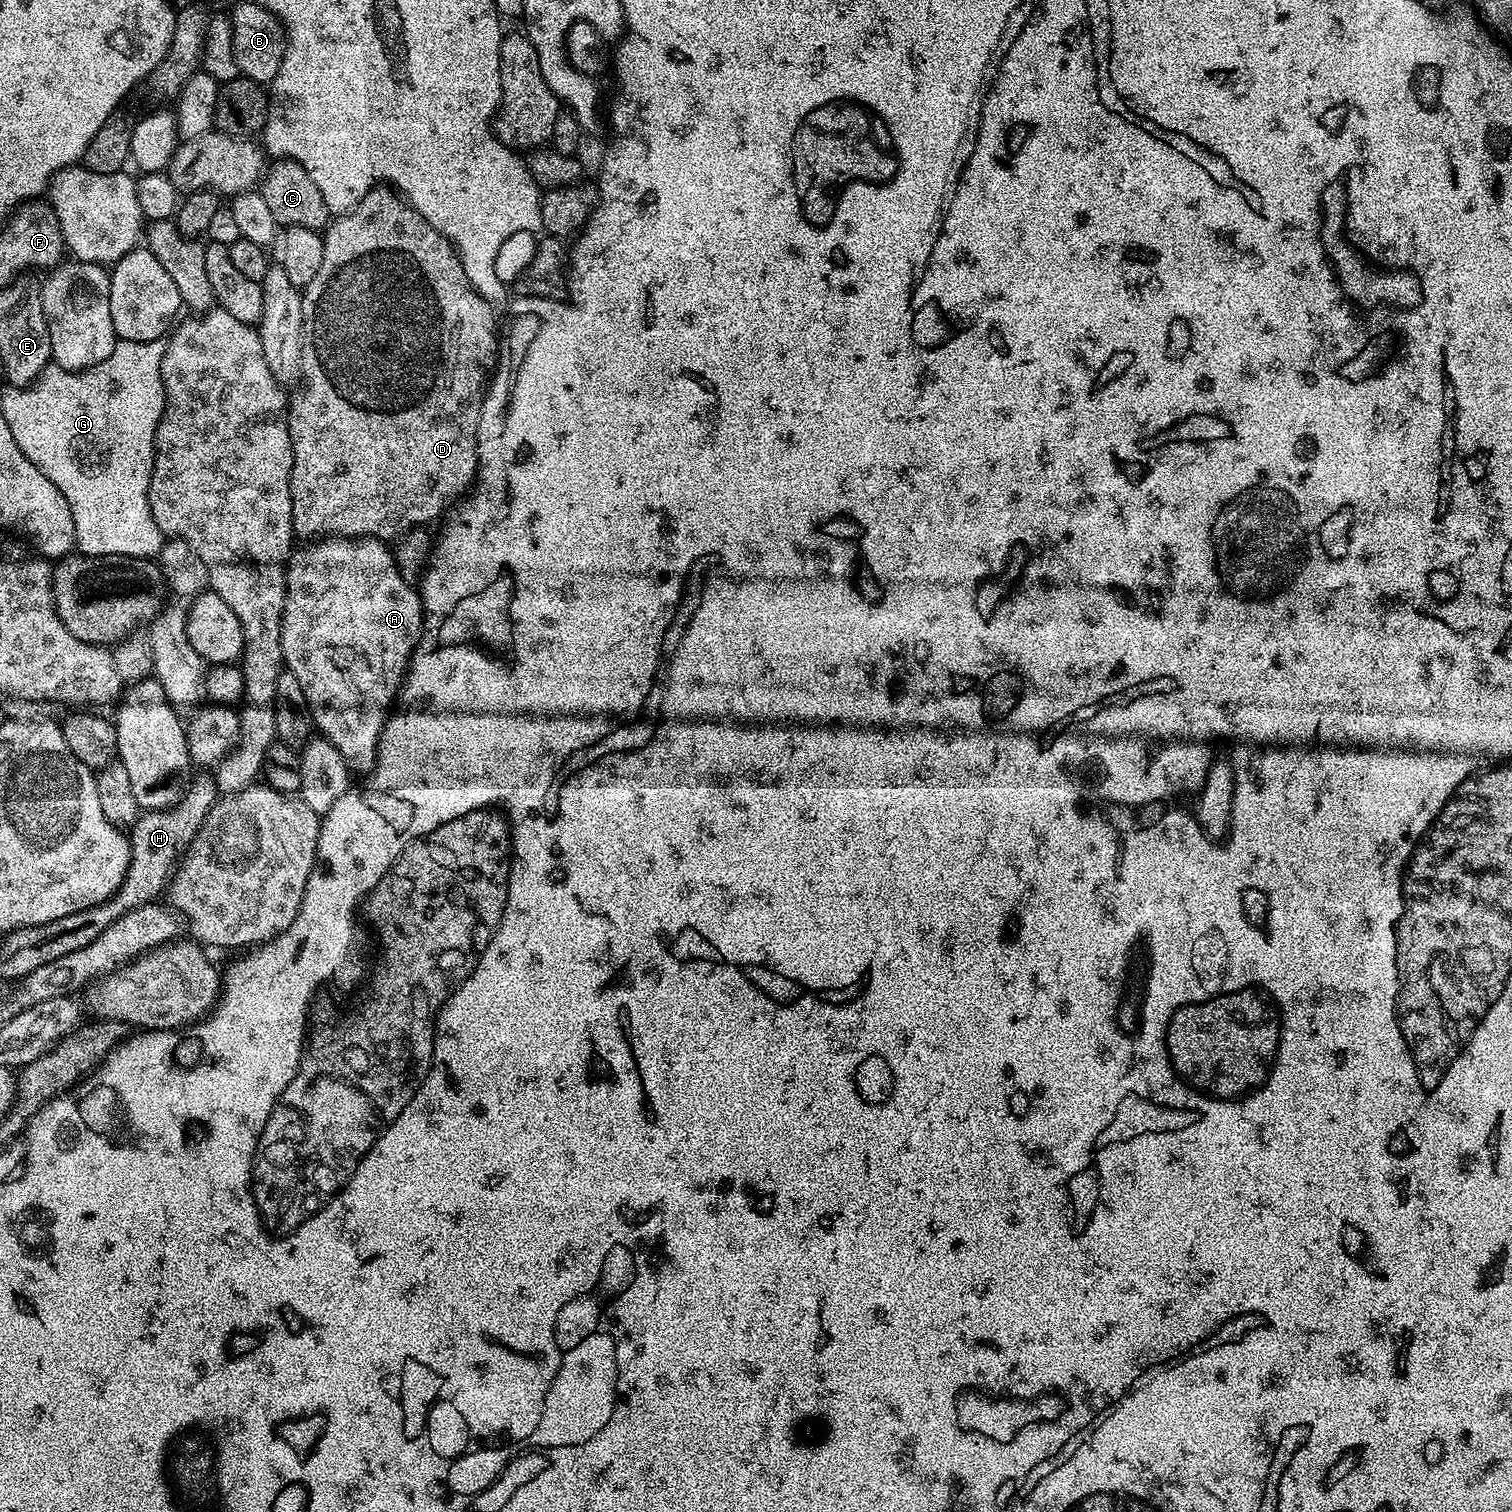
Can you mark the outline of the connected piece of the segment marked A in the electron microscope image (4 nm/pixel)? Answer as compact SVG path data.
M320 538L307 546L300 546L288 558L288 567L284 573L286 578L286 598L282 610L282 626L280 627L280 641L282 654L287 669L298 678L302 685L302 694L306 694L310 705L310 715L315 727L320 728L325 739L342 754L353 773L367 774L376 765L376 747L380 741L380 732L384 728L390 713L394 708L394 701L399 697L404 678L408 674L408 664L412 661L412 654L416 651L420 635L424 632L424 606L422 596L413 585L402 578L393 549L383 540L375 538Z

